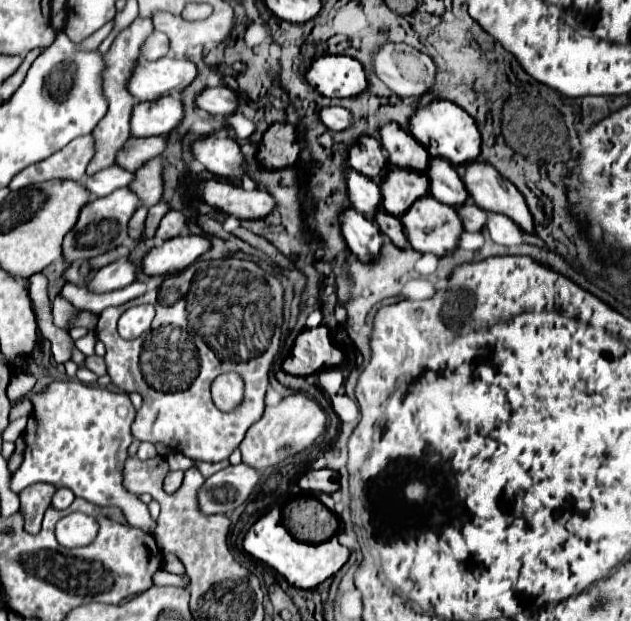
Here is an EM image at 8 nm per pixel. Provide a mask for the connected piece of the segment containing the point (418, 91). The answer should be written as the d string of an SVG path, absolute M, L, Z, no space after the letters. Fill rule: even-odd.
M386 44L376 54L378 78L400 98L420 98L436 84L436 64L408 44Z

